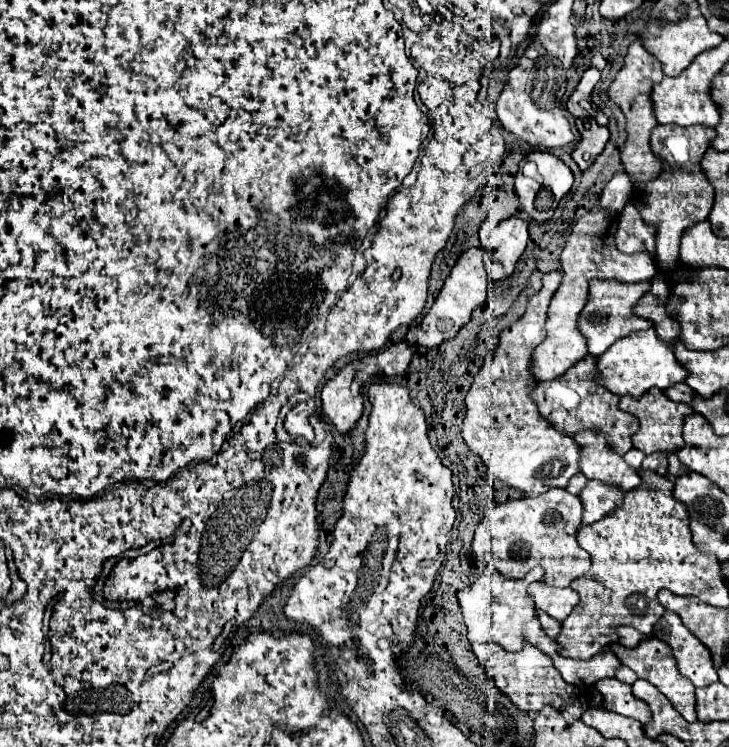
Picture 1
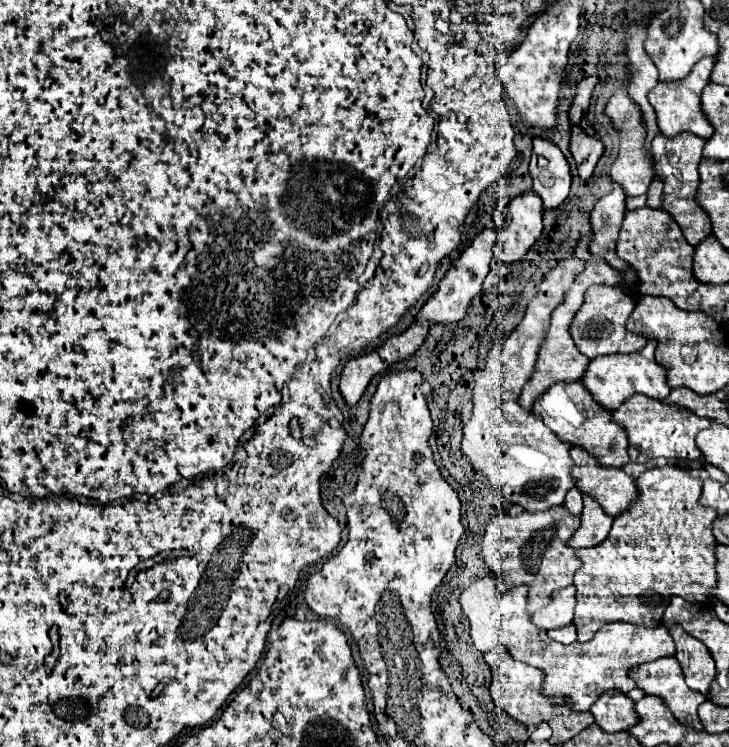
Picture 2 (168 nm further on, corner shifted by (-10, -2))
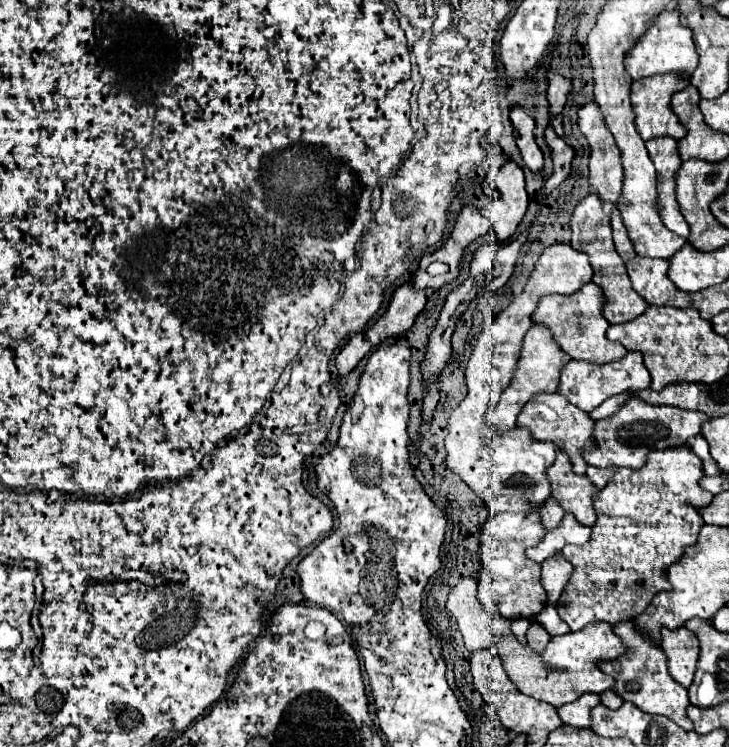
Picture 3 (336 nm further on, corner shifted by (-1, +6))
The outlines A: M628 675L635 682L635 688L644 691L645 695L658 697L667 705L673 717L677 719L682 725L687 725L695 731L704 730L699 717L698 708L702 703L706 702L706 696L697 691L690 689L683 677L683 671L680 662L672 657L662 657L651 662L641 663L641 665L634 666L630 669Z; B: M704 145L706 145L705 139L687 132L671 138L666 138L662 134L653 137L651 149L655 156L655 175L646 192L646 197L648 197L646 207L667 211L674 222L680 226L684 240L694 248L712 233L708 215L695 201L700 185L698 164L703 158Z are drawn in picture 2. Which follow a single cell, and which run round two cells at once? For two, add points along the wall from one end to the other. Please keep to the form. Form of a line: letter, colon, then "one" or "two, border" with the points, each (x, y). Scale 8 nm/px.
A: one
B: two, border (655, 174), (660, 177), (662, 182), (663, 209)

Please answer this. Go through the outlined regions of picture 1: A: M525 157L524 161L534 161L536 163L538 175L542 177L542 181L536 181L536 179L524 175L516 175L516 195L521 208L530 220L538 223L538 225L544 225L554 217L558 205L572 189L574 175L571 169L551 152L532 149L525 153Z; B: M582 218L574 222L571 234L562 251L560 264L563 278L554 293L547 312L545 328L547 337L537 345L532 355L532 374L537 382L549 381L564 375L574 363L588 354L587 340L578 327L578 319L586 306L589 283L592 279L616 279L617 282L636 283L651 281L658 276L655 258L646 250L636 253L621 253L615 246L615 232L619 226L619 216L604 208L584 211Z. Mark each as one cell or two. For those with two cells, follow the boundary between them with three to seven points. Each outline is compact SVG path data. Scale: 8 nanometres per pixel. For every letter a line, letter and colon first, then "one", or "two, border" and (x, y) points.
A: one
B: one

